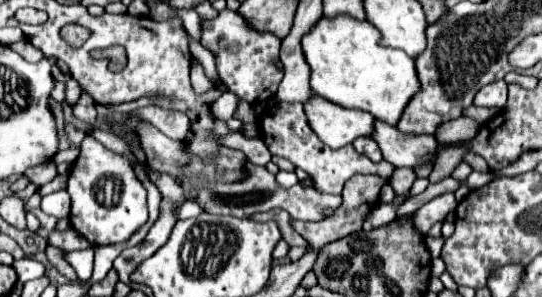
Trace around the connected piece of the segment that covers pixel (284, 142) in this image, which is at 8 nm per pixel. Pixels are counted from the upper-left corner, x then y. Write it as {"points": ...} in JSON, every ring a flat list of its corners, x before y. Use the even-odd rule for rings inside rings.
{"points":[[286,102,274,104,272,110,264,116,264,122,260,122,260,128,262,128,262,140,266,142,270,152,288,158,292,164,312,174,314,182,320,186,320,192,340,194,344,182,350,180,354,174,376,174,388,182,394,174,394,166,390,166,388,162,382,162,382,164,370,162,366,156,356,154,352,144,338,150,332,150,326,144,322,144,320,138,314,134,314,130,310,130,302,104,286,104],[270,118,272,122,268,122]]}

